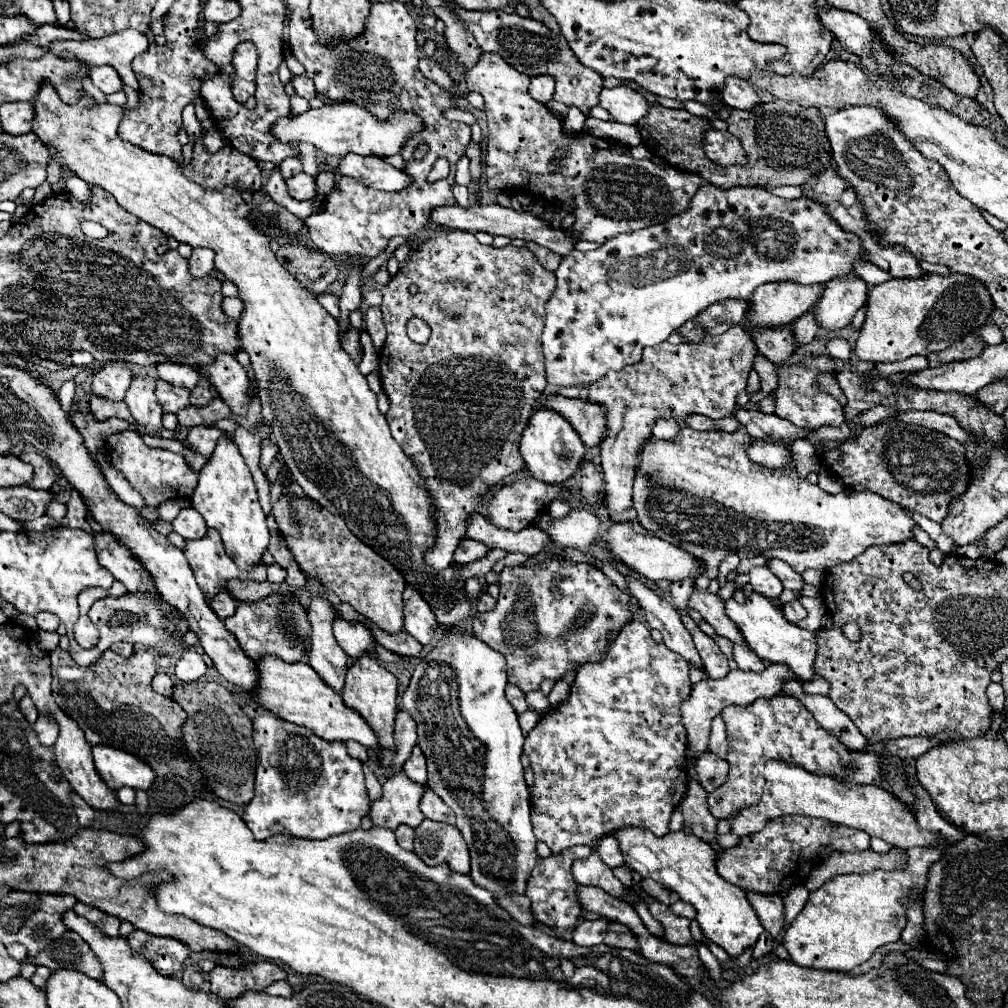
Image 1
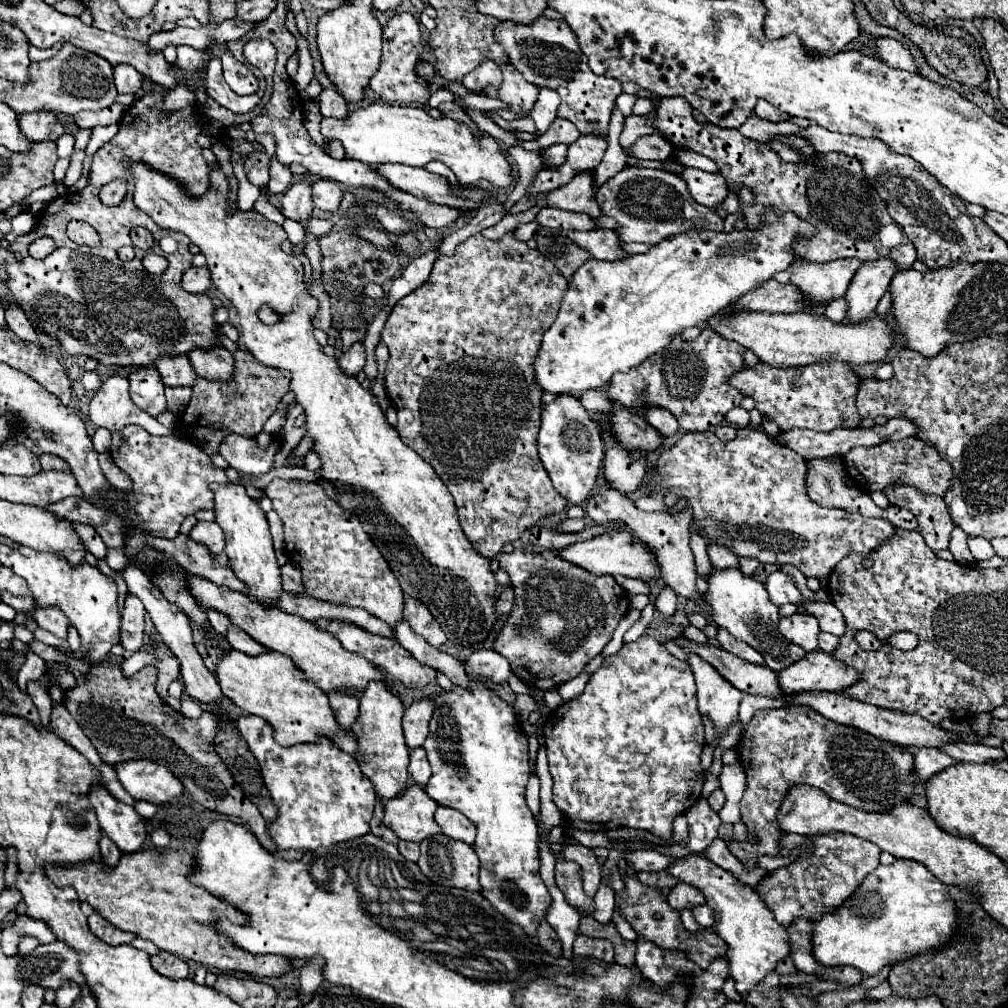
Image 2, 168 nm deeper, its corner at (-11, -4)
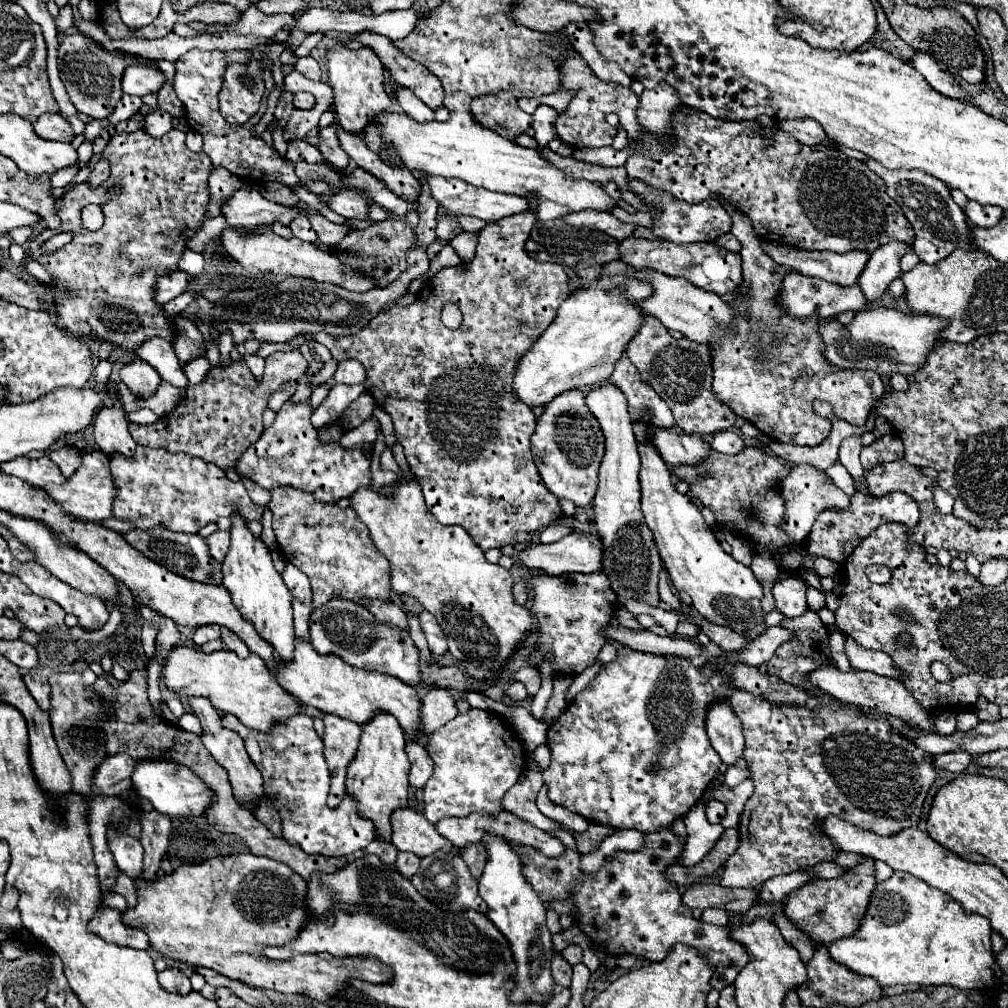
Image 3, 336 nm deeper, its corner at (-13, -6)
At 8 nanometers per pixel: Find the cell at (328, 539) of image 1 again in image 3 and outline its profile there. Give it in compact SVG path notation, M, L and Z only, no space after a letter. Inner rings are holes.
M293 486L273 488L269 508L273 512L273 530L285 560L305 572L311 580L315 608L321 608L333 598L345 598L357 604L365 598L369 602L391 600L389 560L377 550L365 524L353 510L341 510L335 504L319 502L313 494Z

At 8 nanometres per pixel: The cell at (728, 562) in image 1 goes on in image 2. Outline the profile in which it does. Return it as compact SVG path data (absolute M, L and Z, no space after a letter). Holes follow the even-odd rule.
M711 544L707 554L709 554L711 562L715 564L715 568L729 568L729 566L739 564L739 558L727 546L721 546L721 544Z

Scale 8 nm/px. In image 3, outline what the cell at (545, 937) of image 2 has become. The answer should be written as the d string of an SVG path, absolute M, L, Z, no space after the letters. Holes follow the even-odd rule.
M553 952L551 970L553 970L555 982L563 988L569 988L569 984L571 984L571 964L561 956L561 952Z

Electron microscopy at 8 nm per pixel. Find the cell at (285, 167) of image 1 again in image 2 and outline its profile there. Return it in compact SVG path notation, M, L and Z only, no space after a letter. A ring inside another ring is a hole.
M307 178L295 180L291 188L283 196L281 214L295 222L307 222L313 212L313 200L311 200L311 182Z

